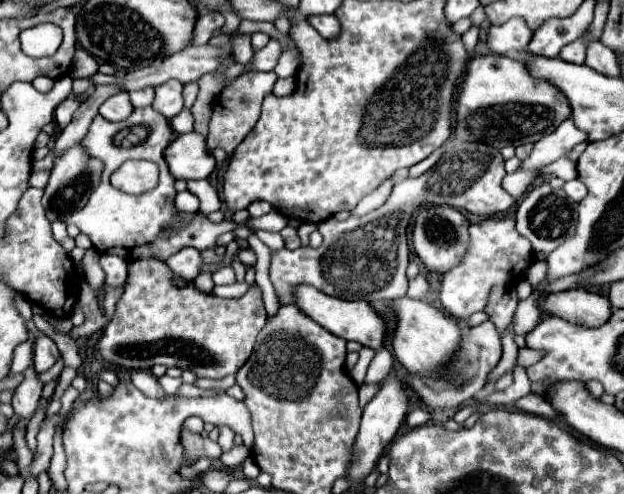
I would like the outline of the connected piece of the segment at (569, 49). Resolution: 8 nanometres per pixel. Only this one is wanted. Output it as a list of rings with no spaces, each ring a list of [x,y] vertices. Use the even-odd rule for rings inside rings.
[[[575,39],[561,49],[559,59],[567,61],[567,63],[583,65],[585,63],[585,51],[587,51],[587,39]]]

